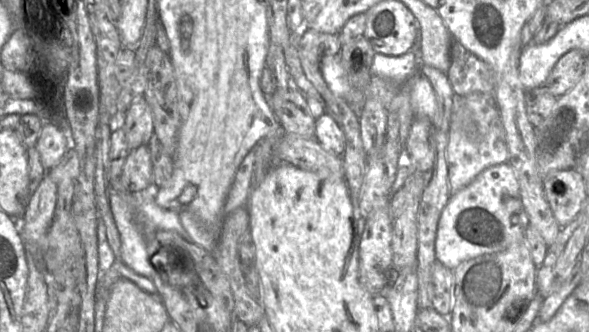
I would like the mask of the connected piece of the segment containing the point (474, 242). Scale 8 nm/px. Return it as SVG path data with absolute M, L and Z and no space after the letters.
M509 162L488 165L468 185L451 194L438 221L435 258L453 270L468 259L507 249L523 238L527 226L513 167Z

